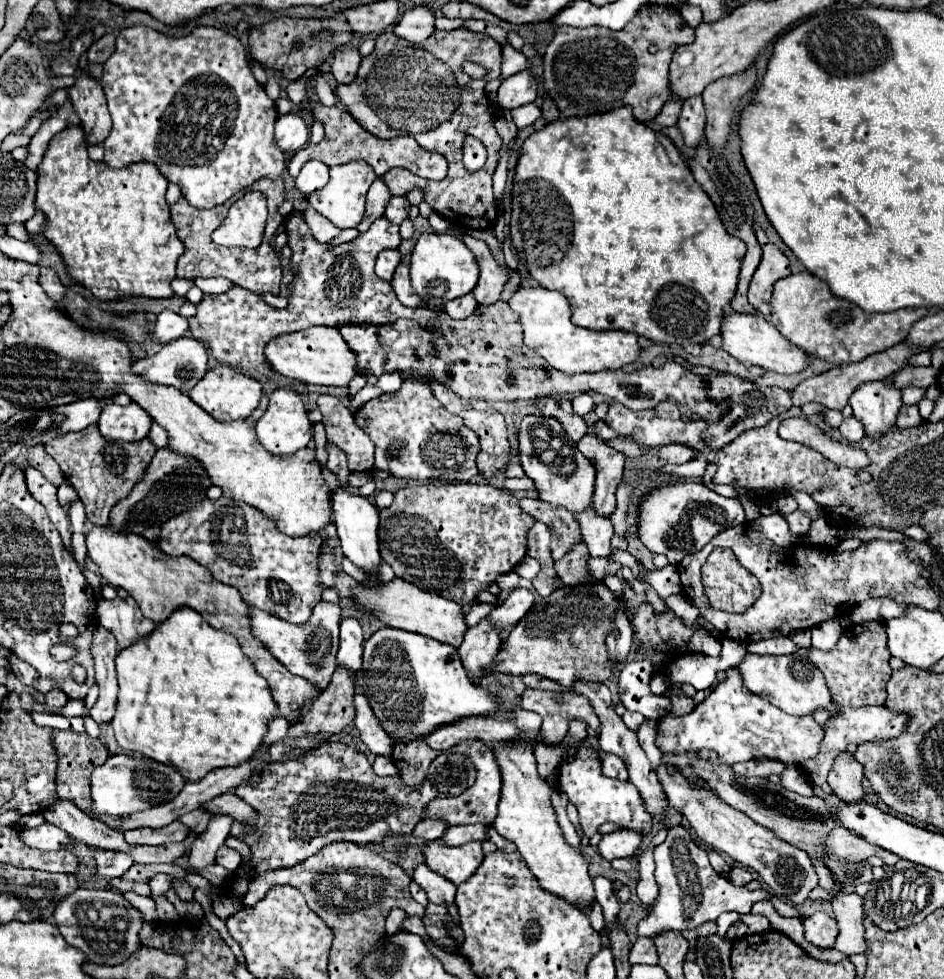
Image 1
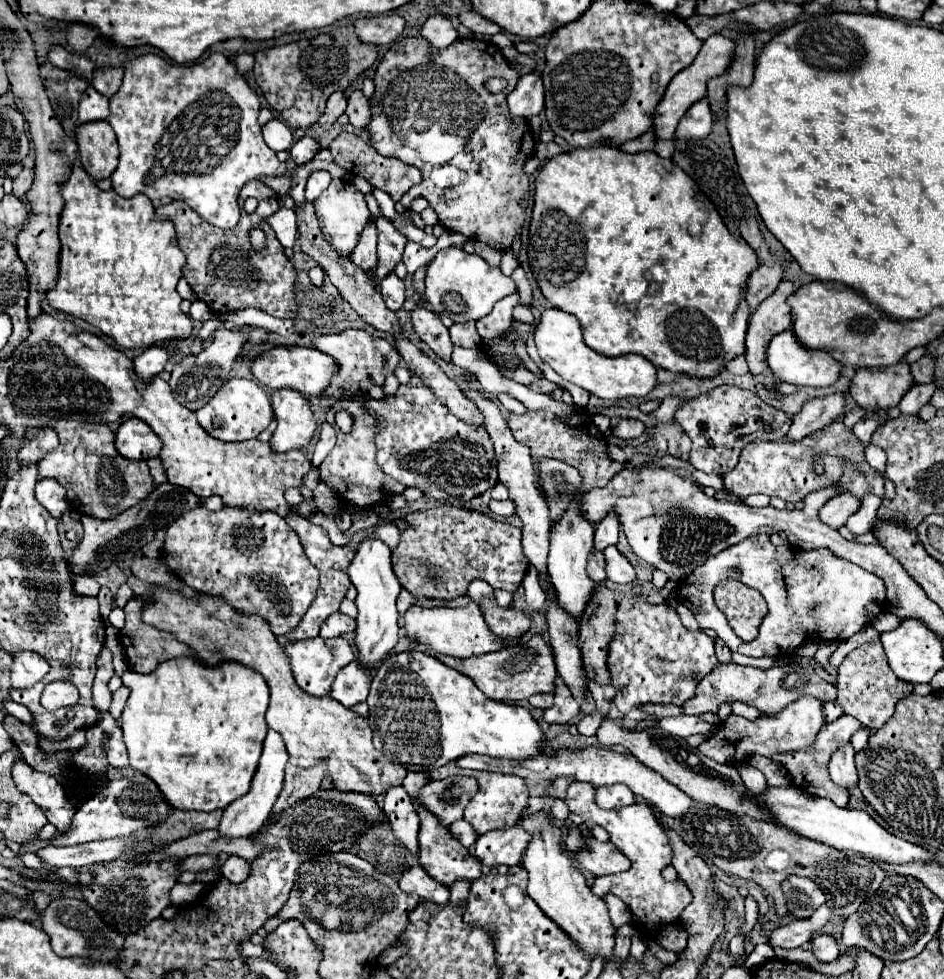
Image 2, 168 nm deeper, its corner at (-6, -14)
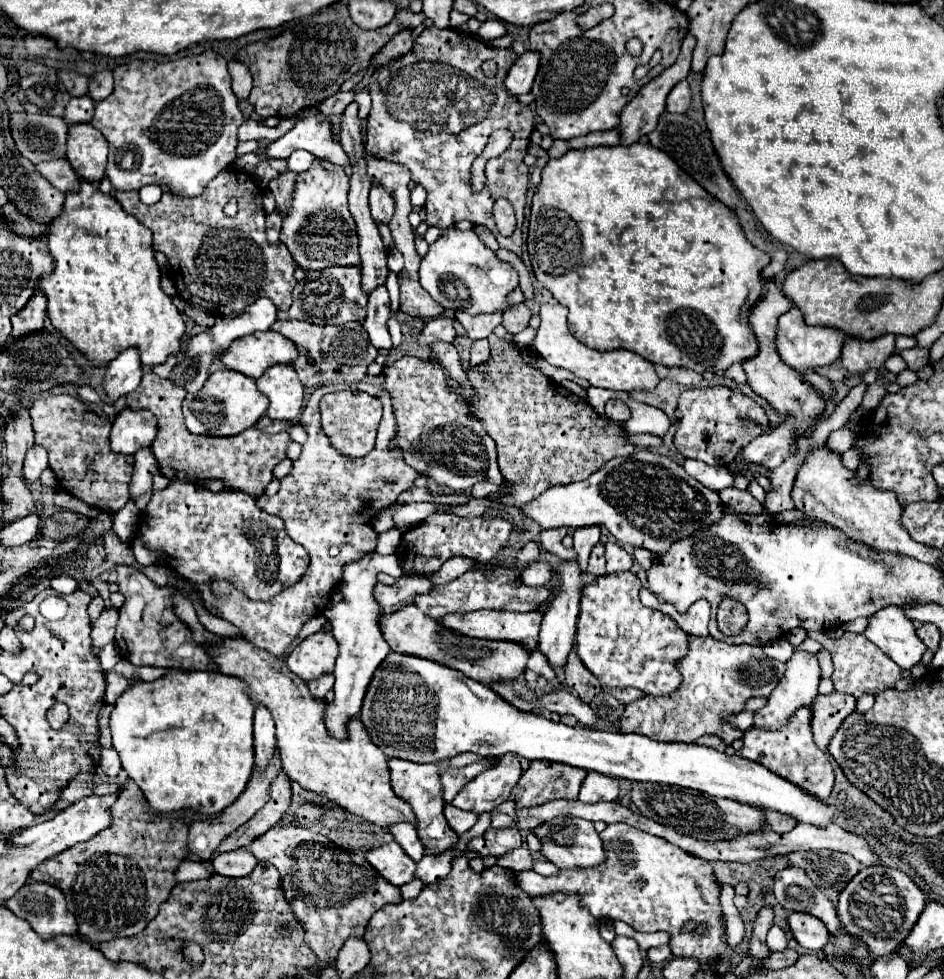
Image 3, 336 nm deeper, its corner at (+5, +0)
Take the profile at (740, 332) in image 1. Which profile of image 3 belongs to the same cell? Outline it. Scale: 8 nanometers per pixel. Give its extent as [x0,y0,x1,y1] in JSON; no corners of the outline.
[776,307,846,371]

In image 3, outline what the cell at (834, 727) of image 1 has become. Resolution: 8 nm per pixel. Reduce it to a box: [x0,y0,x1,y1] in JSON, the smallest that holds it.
[736,707,835,801]

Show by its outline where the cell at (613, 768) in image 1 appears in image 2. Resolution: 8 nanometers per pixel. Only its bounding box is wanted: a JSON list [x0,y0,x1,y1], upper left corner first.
[595,785,635,809]

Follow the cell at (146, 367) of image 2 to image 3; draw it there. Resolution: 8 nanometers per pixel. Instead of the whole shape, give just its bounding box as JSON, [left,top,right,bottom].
[102,349,142,401]

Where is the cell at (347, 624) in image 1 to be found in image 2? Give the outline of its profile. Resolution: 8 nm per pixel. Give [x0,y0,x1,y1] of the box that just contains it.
[331,661,371,707]

